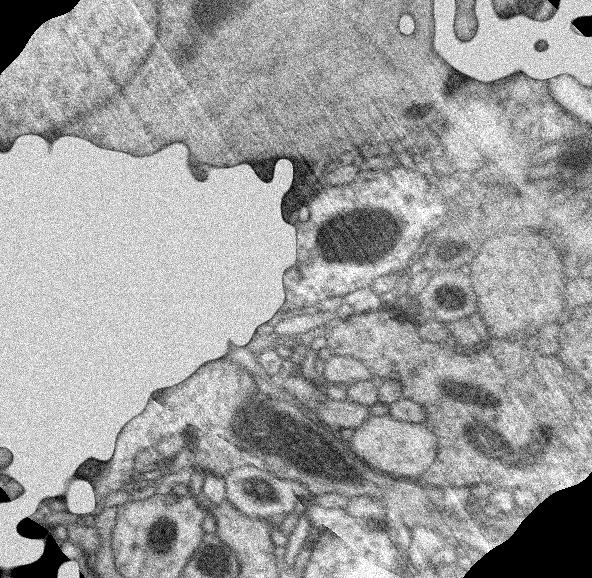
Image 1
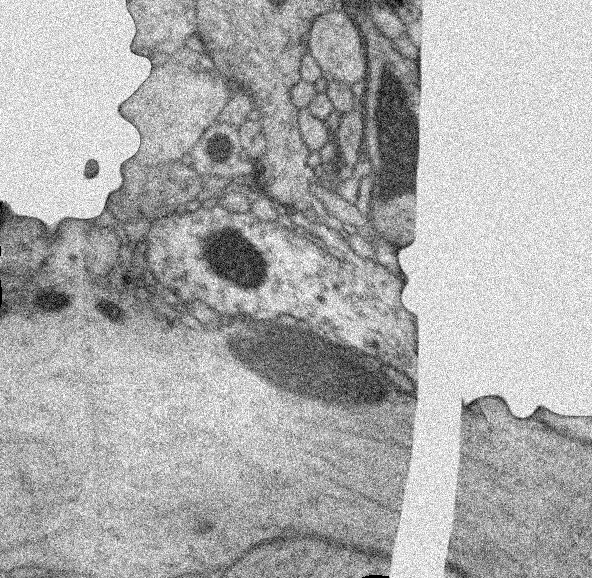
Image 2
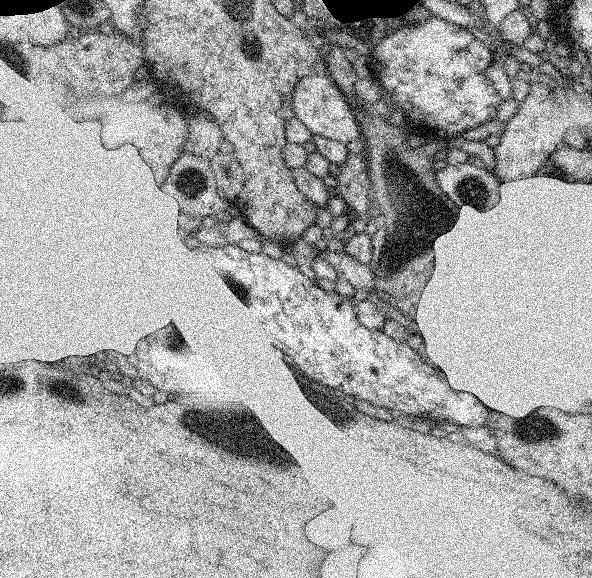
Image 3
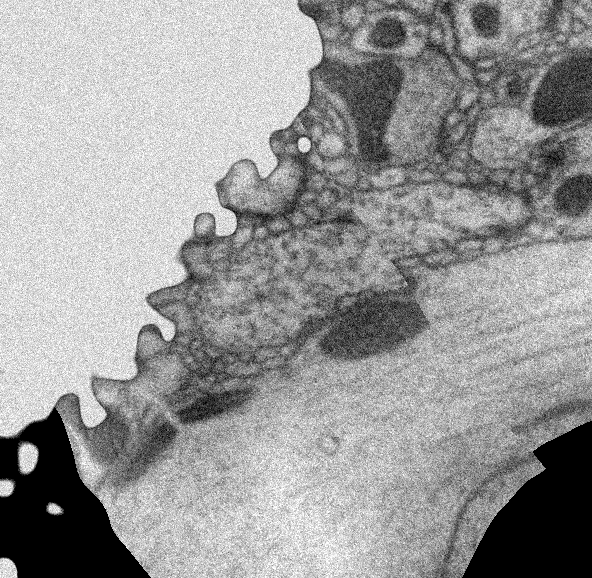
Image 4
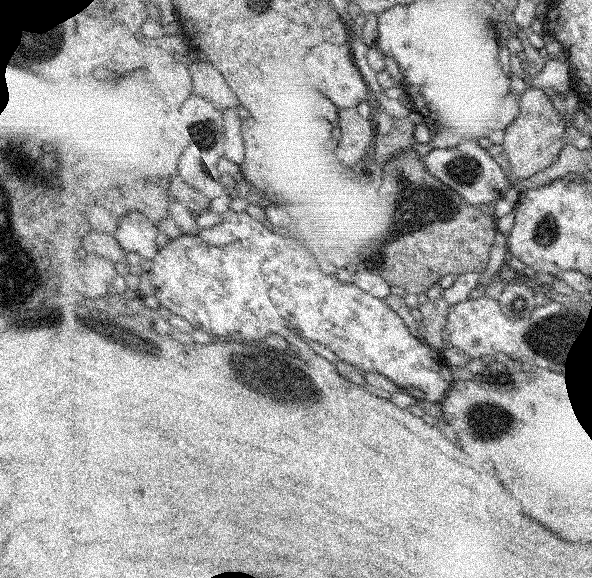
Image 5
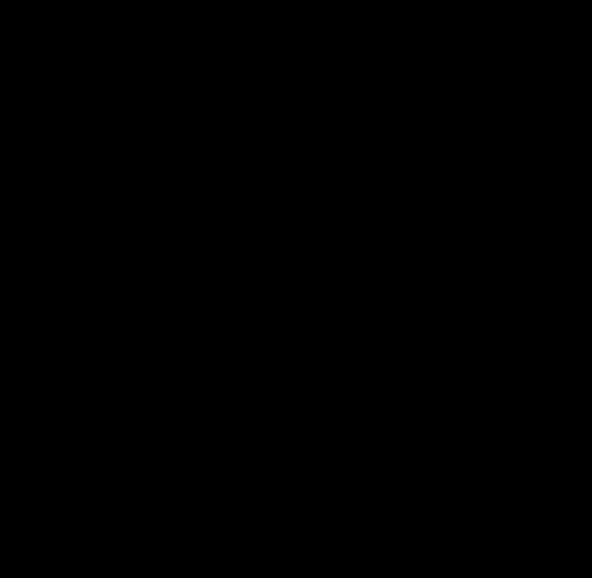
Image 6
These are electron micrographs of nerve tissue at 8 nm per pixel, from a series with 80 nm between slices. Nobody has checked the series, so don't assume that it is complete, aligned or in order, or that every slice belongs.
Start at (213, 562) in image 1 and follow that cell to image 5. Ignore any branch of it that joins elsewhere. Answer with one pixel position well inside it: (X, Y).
(573, 161)

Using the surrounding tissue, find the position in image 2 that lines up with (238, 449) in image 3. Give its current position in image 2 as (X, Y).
(294, 380)

